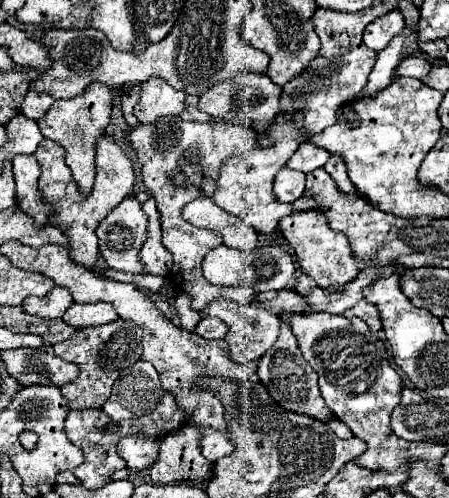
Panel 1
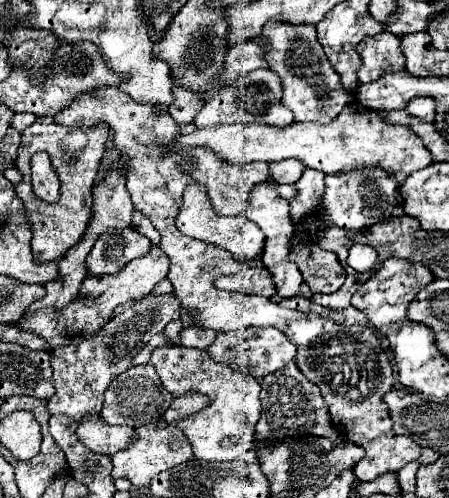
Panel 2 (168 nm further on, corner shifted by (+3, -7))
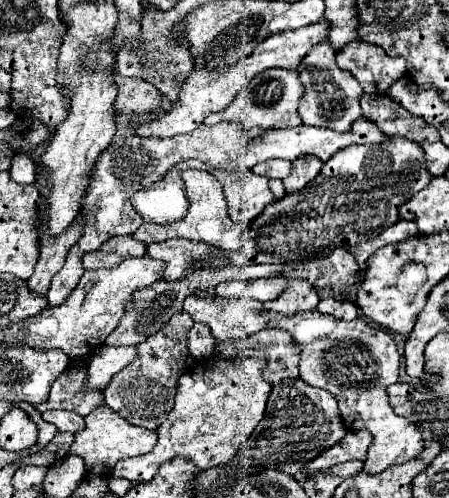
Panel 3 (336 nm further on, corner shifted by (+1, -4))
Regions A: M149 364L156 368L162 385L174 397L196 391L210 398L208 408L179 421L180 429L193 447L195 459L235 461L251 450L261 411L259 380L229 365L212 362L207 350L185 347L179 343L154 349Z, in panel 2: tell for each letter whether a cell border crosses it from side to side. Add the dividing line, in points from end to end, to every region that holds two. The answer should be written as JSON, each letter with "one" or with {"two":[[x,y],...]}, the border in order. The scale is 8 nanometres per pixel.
{"A":"one"}

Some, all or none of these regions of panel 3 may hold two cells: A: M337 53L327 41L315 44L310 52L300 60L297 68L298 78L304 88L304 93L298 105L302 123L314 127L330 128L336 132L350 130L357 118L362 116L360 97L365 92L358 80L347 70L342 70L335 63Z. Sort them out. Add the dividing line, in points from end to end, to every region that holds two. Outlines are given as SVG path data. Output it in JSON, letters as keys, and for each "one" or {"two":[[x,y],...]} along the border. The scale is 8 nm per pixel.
{"A":"one"}

